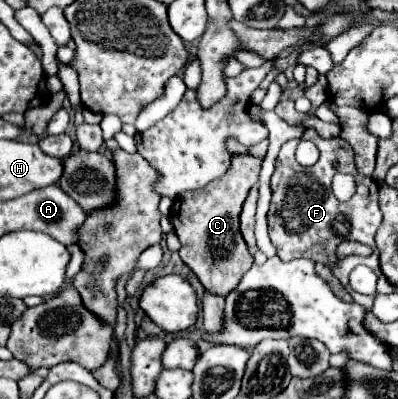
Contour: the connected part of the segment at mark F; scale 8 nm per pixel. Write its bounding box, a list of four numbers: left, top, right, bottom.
[268,128,380,290]

